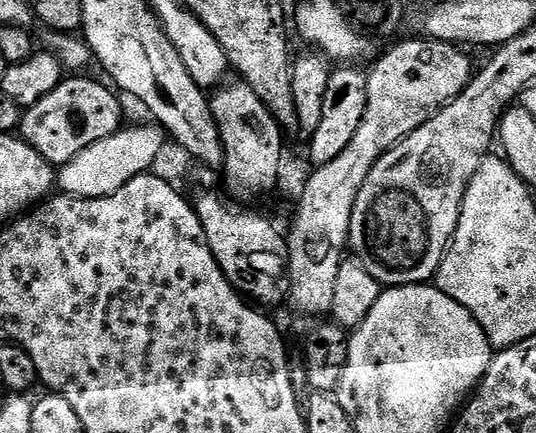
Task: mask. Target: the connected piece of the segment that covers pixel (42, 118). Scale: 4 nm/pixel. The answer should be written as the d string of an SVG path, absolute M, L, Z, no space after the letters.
M84 77L61 78L54 90L46 93L42 101L27 108L20 117L19 138L25 139L35 151L42 153L45 161L56 169L78 157L78 153L94 145L94 141L102 141L102 137L110 137L121 130L125 122L124 111L116 100L117 92L107 82L104 84L96 79L80 78Z

